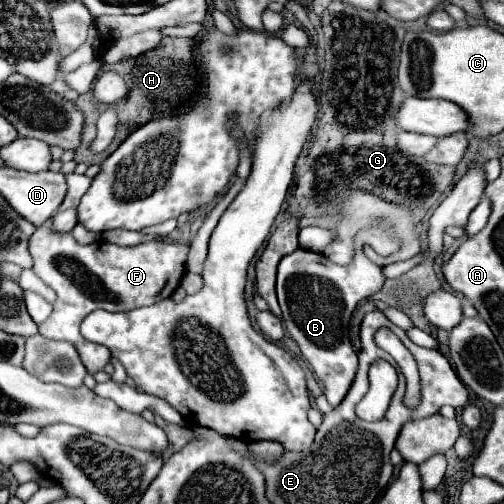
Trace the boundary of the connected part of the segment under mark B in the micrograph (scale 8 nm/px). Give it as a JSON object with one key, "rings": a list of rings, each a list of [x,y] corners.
{"rings":[[[297,248],[279,262],[277,298],[285,328],[297,342],[305,360],[313,366],[331,406],[339,406],[357,372],[357,354],[347,336],[351,314],[361,300],[377,294],[384,284],[383,268],[373,264],[365,254],[359,260],[353,258],[349,266],[339,266],[325,260],[319,252]]]}

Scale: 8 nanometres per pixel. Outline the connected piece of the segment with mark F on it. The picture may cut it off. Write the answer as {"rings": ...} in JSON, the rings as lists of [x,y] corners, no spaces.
{"rings":[[[49,218],[45,224],[41,224],[33,236],[29,238],[29,252],[35,260],[33,272],[45,282],[49,284],[55,292],[57,292],[57,302],[53,304],[53,314],[39,324],[39,334],[43,334],[45,338],[53,338],[53,340],[69,340],[75,344],[75,348],[79,350],[79,356],[87,368],[89,374],[95,374],[99,370],[103,370],[107,362],[111,360],[111,354],[107,348],[101,348],[99,344],[93,344],[89,340],[85,340],[79,334],[79,324],[81,320],[93,312],[93,310],[107,310],[107,312],[125,312],[125,310],[135,310],[141,306],[151,306],[167,296],[171,296],[175,292],[175,288],[179,286],[183,274],[185,274],[185,260],[187,260],[187,252],[189,246],[183,242],[143,242],[137,246],[117,246],[117,244],[109,244],[109,242],[93,242],[93,244],[79,244],[71,232],[57,232],[53,230],[53,220]]]}

